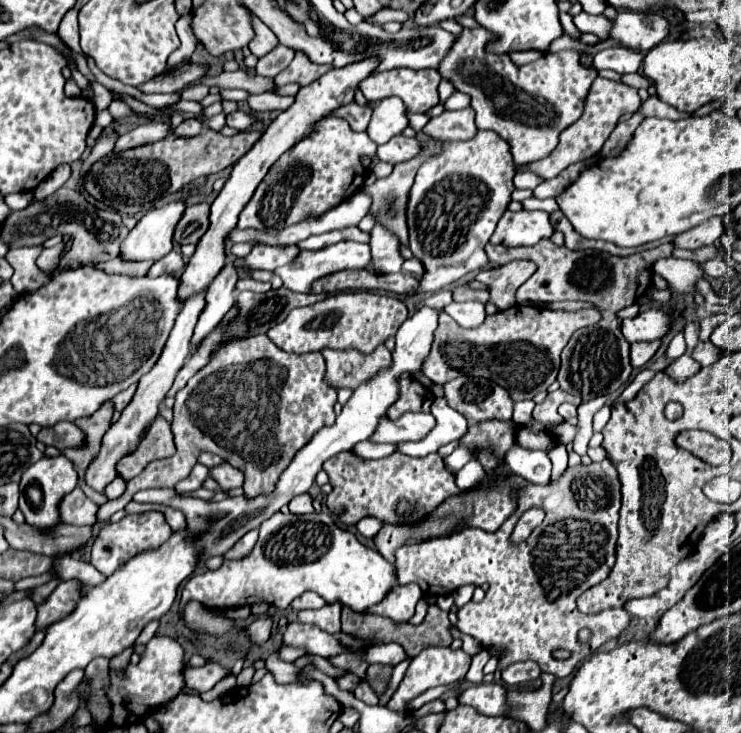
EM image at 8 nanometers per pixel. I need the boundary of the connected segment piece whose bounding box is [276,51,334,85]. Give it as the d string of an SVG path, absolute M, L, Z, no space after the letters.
M298 51L294 61L276 75L276 85L286 85L286 83L300 83L300 85L310 85L312 81L316 81L318 77L322 77L324 73L332 71L332 65L318 65L314 61L310 61L310 57L304 51Z

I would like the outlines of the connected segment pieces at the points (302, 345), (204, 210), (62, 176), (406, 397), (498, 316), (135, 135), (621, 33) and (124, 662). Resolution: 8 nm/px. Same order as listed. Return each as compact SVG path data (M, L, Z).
M370 291L332 293L314 305L294 309L280 325L268 331L268 337L280 349L296 355L322 351L322 349L334 349L334 351L356 349L368 355L378 345L386 343L388 337L394 337L400 323L406 321L406 317L408 317L408 309L398 297L376 295Z
M198 203L198 205L186 207L184 215L180 217L180 221L178 221L176 229L174 229L176 243L196 245L200 241L200 237L206 233L208 215L210 215L210 205L208 203Z
M64 163L64 165L58 165L58 169L54 169L52 175L48 175L48 177L36 187L36 191L34 191L36 199L46 199L46 195L58 191L58 189L70 179L70 175L72 175L70 165L66 165L66 163Z
M400 377L398 385L400 385L400 397L392 403L392 407L388 407L386 411L388 419L398 419L408 411L424 411L424 413L430 411L434 399L430 389L422 387L418 381L410 377Z
M514 305L506 311L488 315L476 329L462 329L450 315L442 313L440 325L434 333L432 351L422 371L436 385L444 385L460 375L474 375L504 387L512 395L512 401L534 399L534 395L546 391L556 381L560 371L560 353L574 331L596 325L600 319L602 317L596 309L554 311L548 307Z
M146 123L146 125L140 125L136 129L132 129L130 133L124 133L118 137L116 145L114 145L114 153L116 151L124 151L124 149L134 149L134 147L140 147L140 145L148 145L148 143L154 143L154 141L160 141L164 139L166 135L170 133L170 125L168 123Z
M612 5L606 7L604 15L614 21L612 37L620 45L644 53L650 51L660 41L664 41L670 31L670 21L664 15L616 9Z
M134 646L122 651L122 655L116 655L114 659L110 659L110 669L112 671L124 671L128 667L128 663L130 663L130 655L132 653L134 653Z

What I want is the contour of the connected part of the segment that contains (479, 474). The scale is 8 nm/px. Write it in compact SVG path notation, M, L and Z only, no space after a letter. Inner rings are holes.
M477 459L468 462L457 474L456 485L460 490L477 487L484 479L484 470Z

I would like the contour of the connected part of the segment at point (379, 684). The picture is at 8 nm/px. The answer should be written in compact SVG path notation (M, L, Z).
M370 665L368 671L366 671L366 677L368 677L368 683L370 687L376 691L376 695L384 695L386 691L386 685L390 683L390 677L392 677L392 665Z

